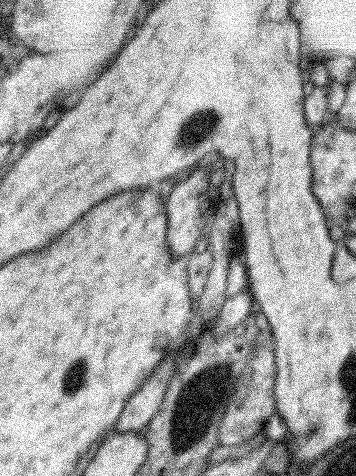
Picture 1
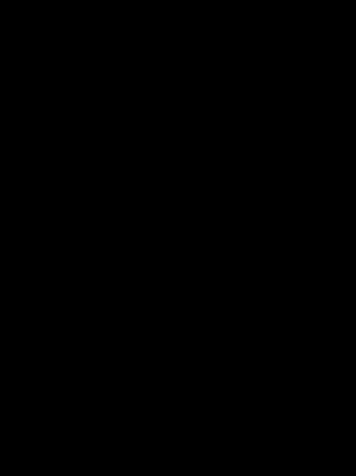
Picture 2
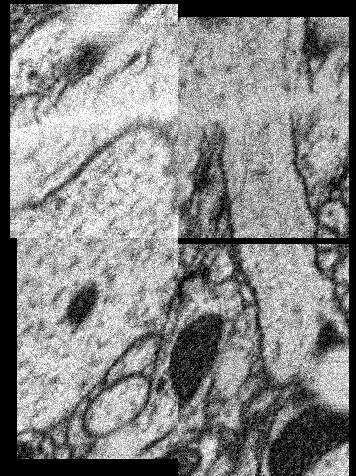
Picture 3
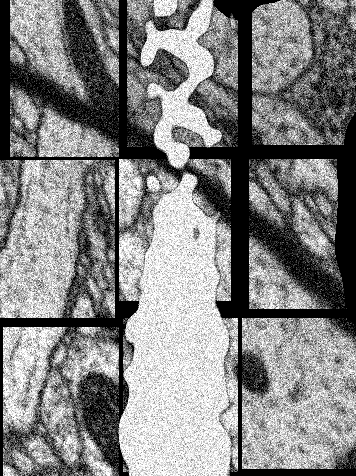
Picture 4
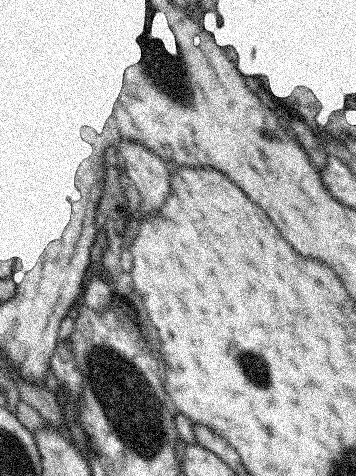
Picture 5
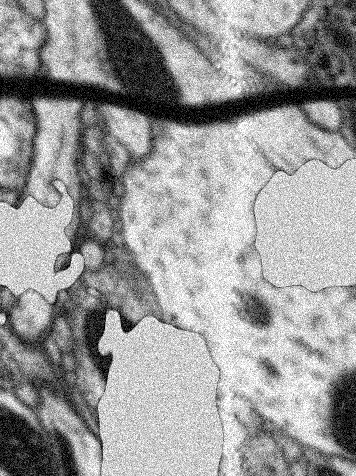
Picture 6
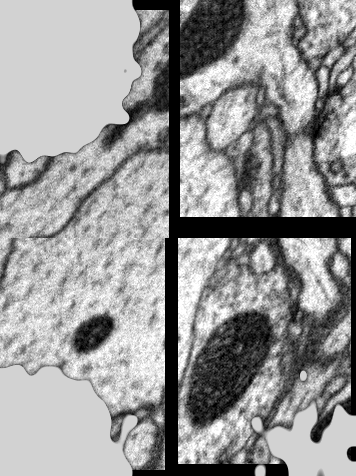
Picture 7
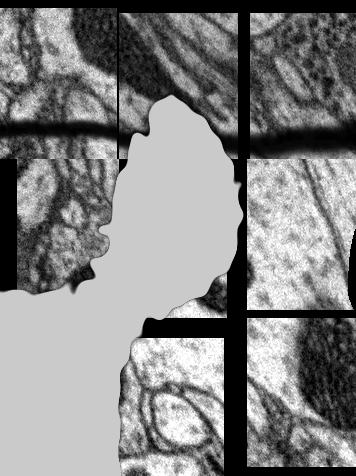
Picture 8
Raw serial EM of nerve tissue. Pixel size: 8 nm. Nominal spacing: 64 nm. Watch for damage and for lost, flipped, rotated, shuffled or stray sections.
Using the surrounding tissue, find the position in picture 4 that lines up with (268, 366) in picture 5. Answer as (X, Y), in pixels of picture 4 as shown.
(260, 362)

